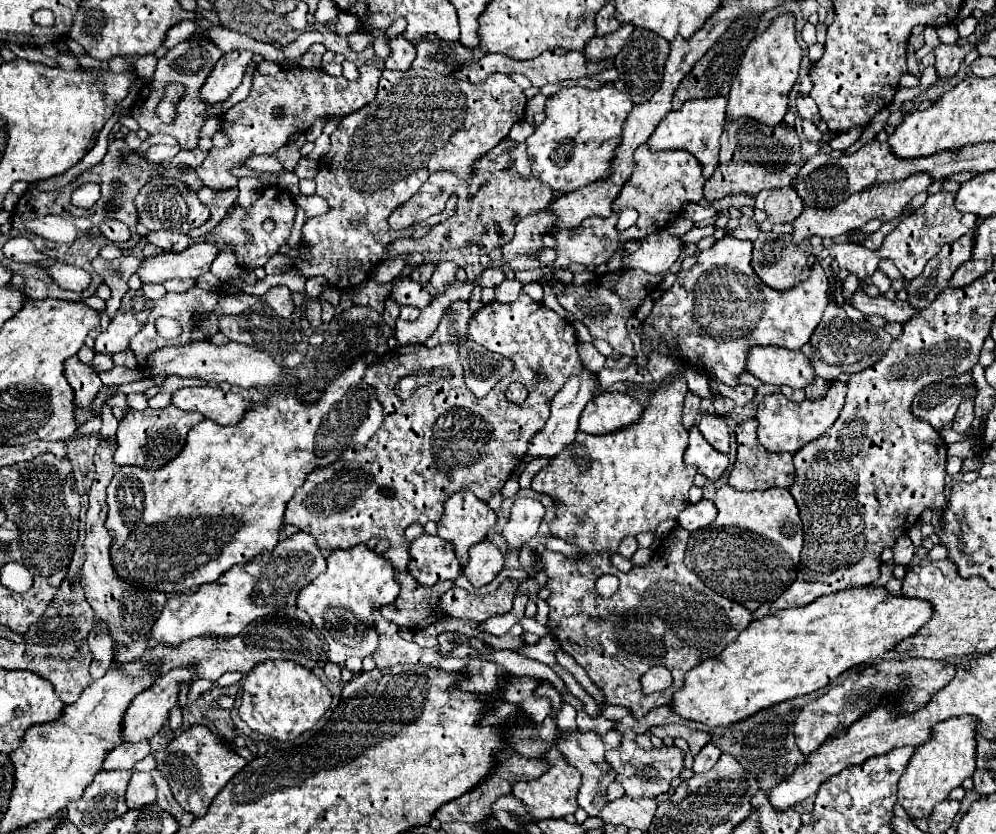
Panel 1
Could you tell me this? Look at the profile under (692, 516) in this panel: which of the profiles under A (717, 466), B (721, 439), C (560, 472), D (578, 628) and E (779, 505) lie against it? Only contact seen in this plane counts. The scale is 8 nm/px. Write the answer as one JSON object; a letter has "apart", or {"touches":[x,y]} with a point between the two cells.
{"A":"apart","B":"apart","C":{"touches":[681,511]},"D":{"touches":[684,528]},"E":{"touches":[713,519]}}

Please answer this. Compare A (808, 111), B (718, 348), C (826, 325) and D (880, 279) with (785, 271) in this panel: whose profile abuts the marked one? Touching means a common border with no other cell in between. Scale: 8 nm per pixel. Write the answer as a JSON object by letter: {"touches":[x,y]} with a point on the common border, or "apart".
{"A":"apart","B":{"touches":[768,284]},"C":"apart","D":"apart"}

